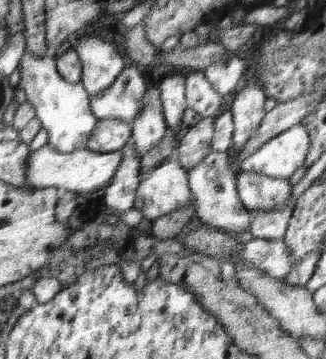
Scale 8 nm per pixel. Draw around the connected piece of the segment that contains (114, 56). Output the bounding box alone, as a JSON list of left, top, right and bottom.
[76,35,130,95]

